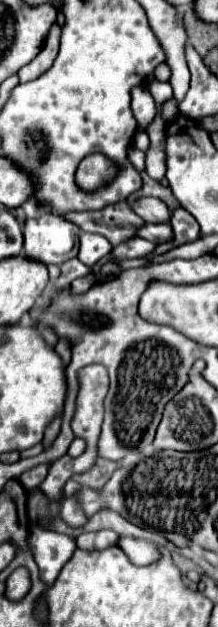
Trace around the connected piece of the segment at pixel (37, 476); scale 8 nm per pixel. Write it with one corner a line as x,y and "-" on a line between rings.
37,465
37,467
29,469
29,471
25,471
25,473
19,477
19,481
23,483
25,489
39,487
41,481
45,479
45,475
47,475
47,469
49,469
49,465

